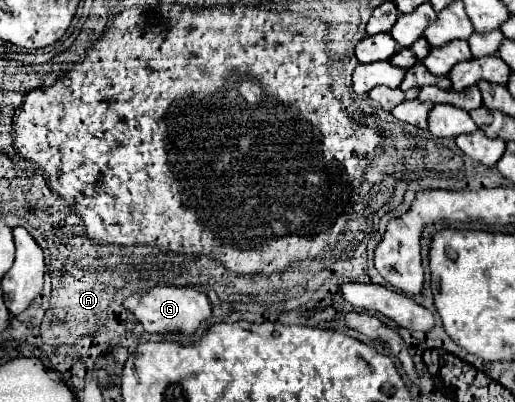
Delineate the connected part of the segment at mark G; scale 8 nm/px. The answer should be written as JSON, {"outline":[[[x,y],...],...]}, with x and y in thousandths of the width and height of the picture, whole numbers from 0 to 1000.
{"outline":[[[297,711],[289,726],[266,726],[243,741],[239,761],[274,801],[282,826],[317,831],[324,821],[348,821],[351,831],[375,831],[394,796],[410,786],[406,741],[371,711]]]}

